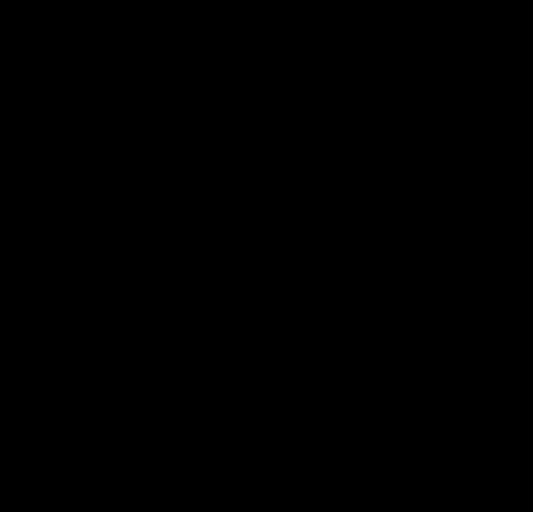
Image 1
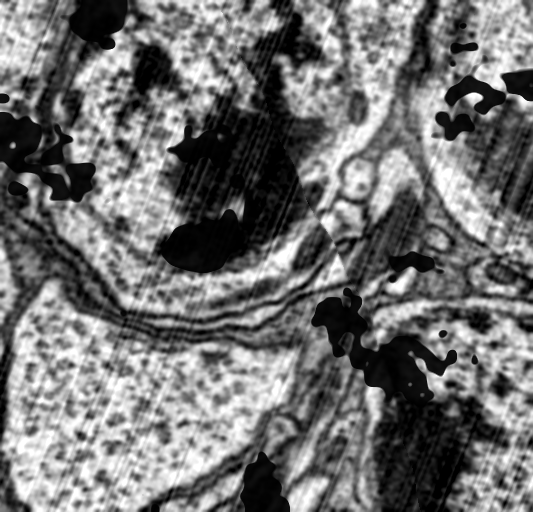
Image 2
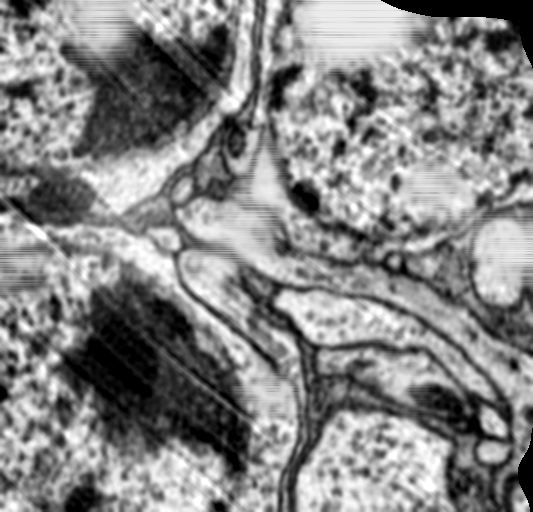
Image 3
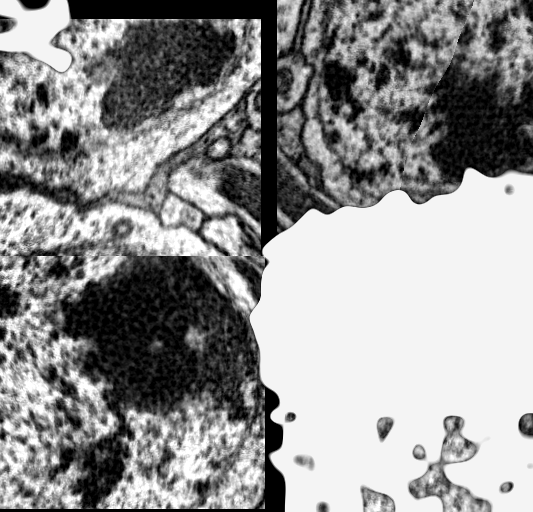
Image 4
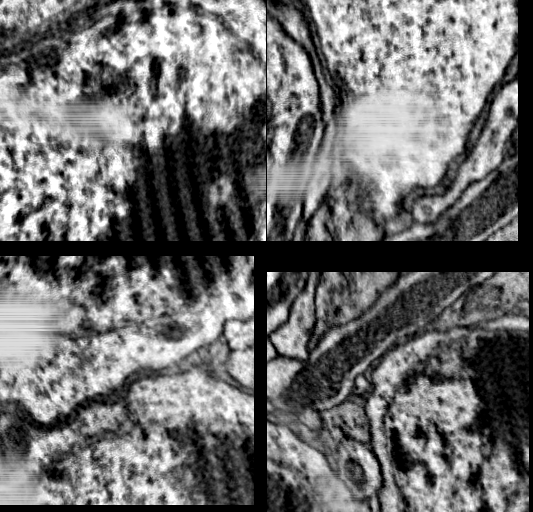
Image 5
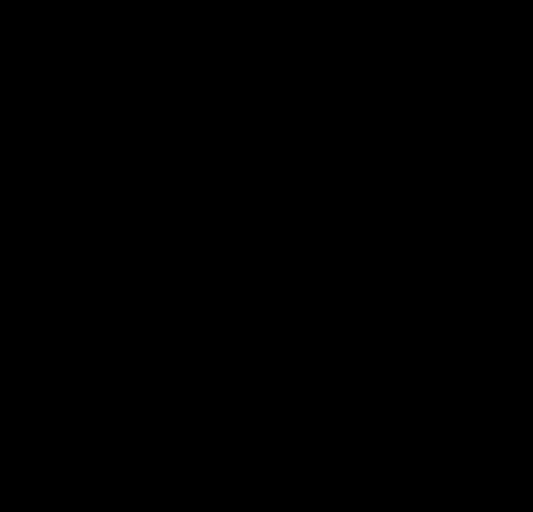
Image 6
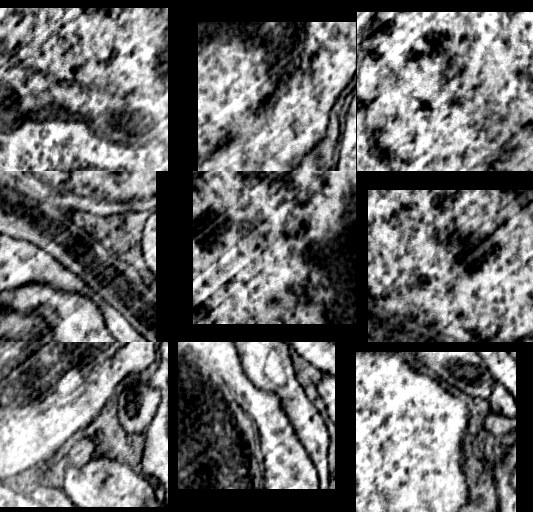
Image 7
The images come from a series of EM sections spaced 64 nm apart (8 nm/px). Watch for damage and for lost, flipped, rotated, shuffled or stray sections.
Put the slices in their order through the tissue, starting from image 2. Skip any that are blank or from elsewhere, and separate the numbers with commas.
2, 5, 4, 7, 3

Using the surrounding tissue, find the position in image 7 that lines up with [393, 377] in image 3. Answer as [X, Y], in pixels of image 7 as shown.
[51, 329]

